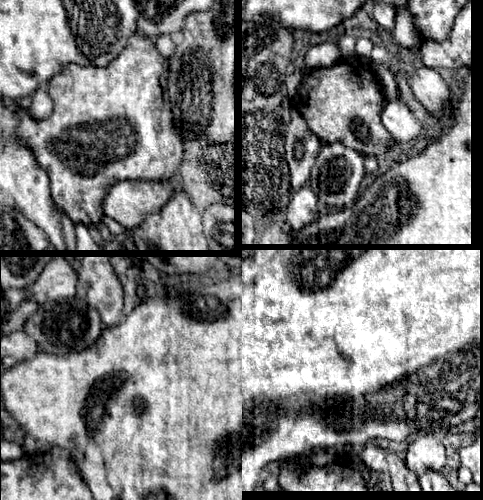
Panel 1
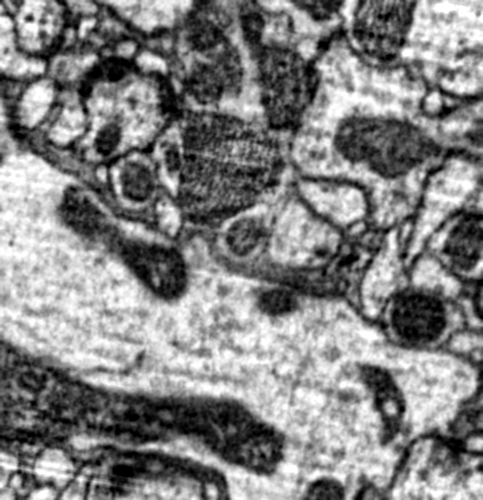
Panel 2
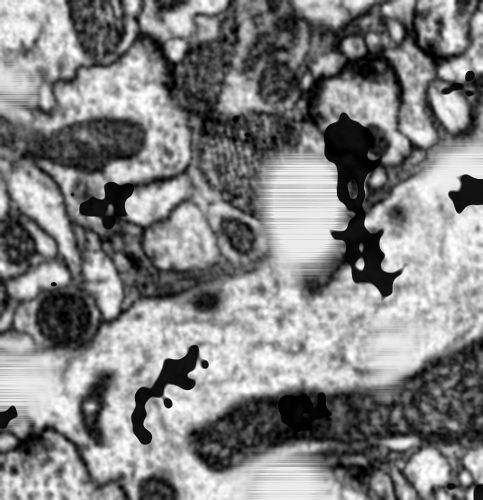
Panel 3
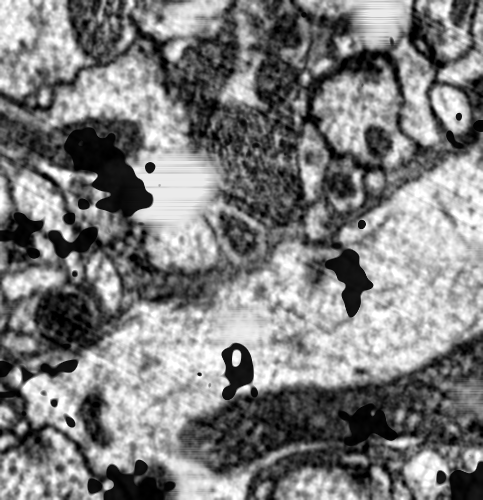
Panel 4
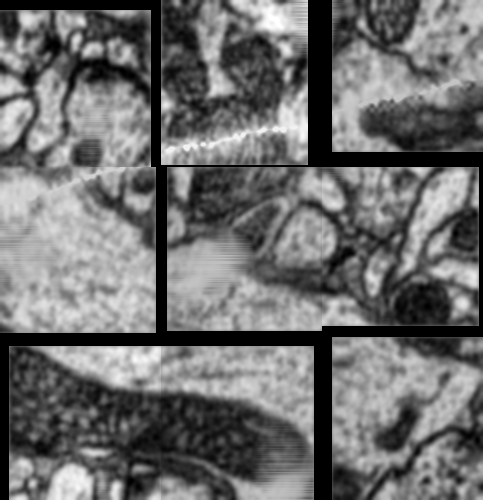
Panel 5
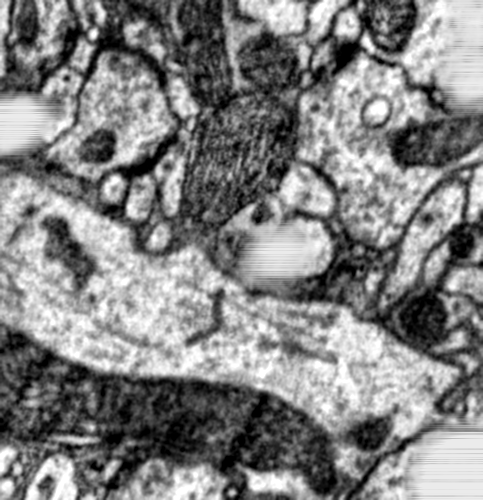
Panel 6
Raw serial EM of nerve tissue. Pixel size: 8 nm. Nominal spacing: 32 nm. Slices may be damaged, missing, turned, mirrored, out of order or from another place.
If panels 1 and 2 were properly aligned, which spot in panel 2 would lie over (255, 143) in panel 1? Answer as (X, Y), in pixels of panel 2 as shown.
(215, 150)

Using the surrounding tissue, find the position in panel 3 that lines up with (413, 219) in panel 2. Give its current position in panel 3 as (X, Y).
(69, 219)

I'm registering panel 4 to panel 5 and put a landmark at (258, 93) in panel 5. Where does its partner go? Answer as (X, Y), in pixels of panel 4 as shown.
(203, 94)

